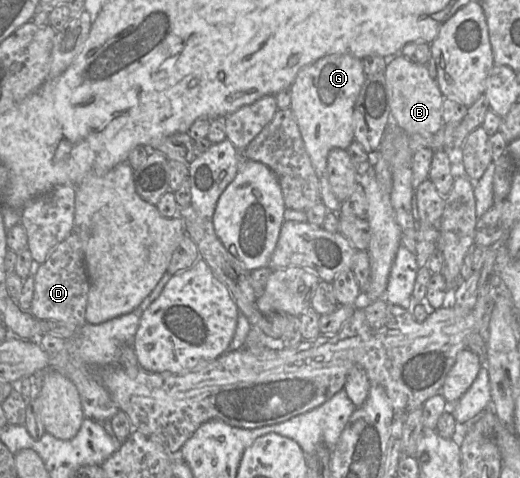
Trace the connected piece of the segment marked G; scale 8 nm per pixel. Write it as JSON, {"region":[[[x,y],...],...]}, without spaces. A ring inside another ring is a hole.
{"region":[[[329,55],[301,68],[291,85],[291,107],[319,179],[321,198],[329,211],[340,213],[341,203],[331,190],[327,158],[334,148],[347,149],[355,140],[354,104],[366,79],[362,60],[351,55]]]}

